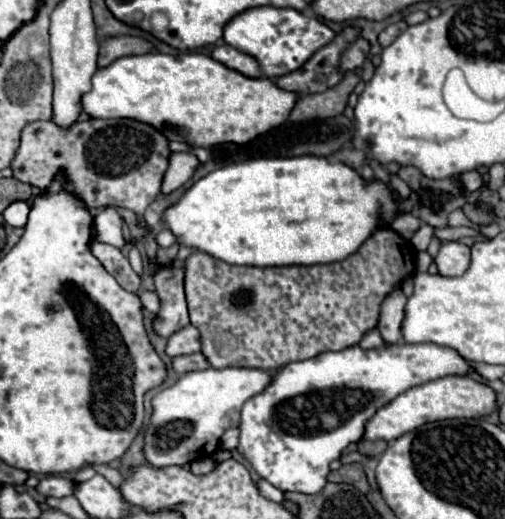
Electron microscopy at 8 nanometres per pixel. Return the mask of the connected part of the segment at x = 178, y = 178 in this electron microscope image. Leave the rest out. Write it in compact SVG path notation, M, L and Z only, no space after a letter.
M173 153L169 157L169 169L163 179L163 193L171 193L177 187L181 187L185 181L191 179L195 167L197 167L197 157L193 153Z

